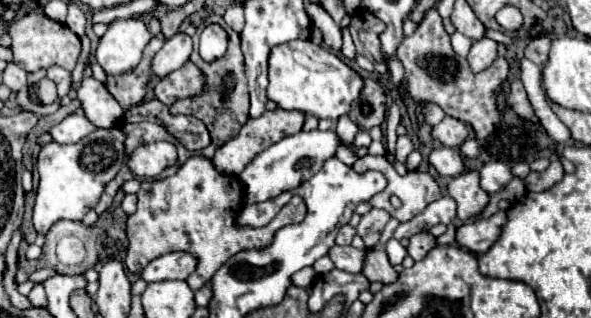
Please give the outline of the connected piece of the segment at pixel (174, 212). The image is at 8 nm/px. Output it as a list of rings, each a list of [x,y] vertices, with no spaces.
[[[202,155],[188,157],[176,175],[160,181],[144,181],[138,191],[138,211],[128,217],[128,251],[124,265],[130,273],[140,273],[152,259],[170,251],[188,251],[196,255],[198,267],[186,282],[192,291],[204,287],[212,275],[238,251],[266,247],[272,235],[290,223],[300,223],[306,217],[306,203],[294,195],[290,203],[270,221],[270,227],[242,227],[236,223],[244,207],[244,187],[236,175],[220,173],[214,163]]]

